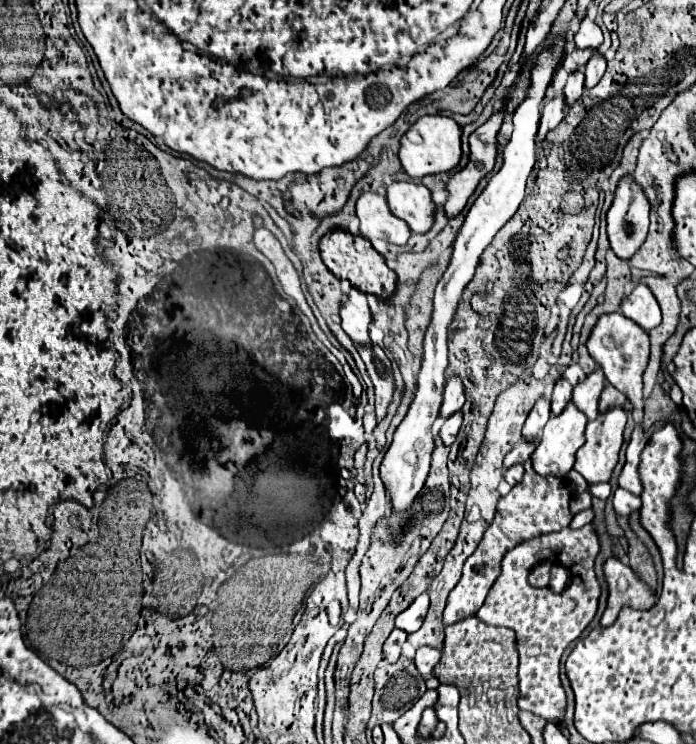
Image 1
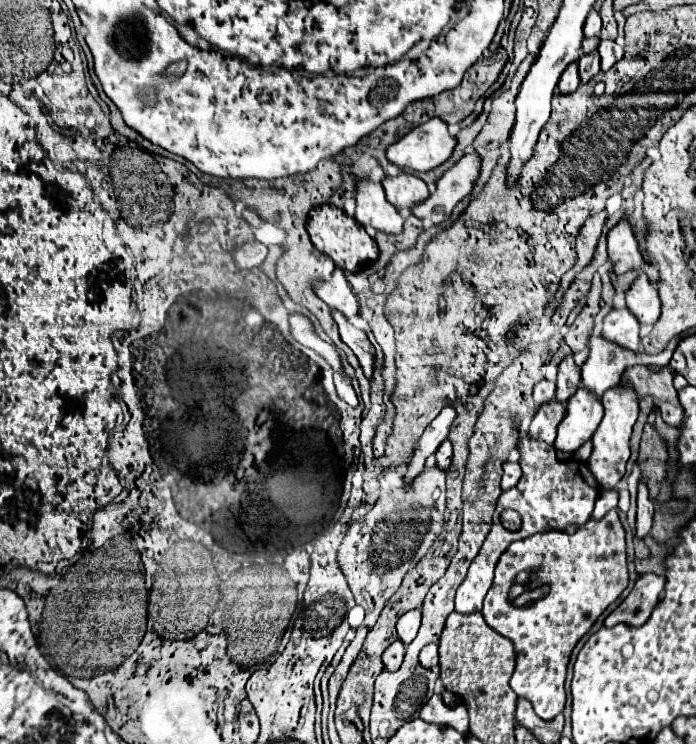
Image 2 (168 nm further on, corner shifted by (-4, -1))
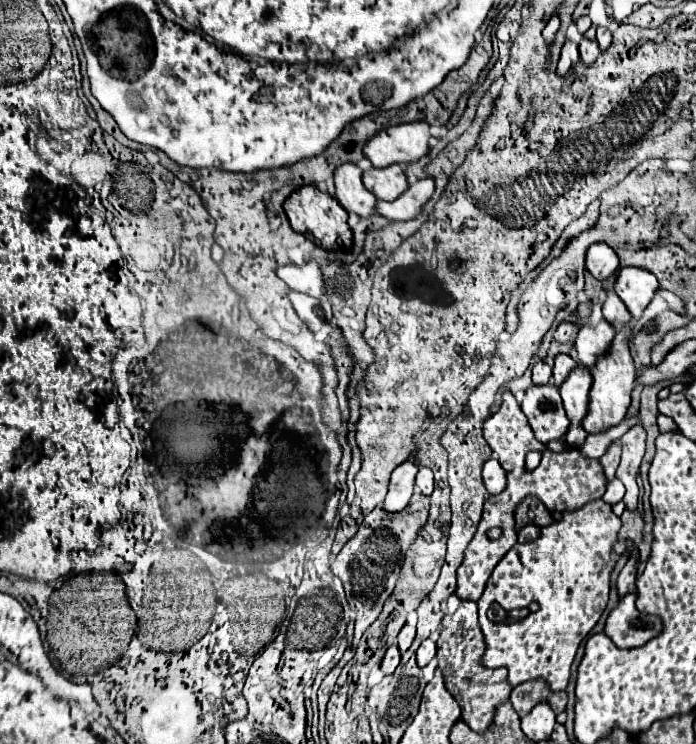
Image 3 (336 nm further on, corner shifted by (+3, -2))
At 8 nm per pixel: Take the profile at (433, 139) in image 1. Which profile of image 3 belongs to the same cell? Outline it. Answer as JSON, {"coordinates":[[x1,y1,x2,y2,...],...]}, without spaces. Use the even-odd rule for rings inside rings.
{"coordinates":[[414,121,394,125,372,137,364,155,374,167,388,167,394,163,416,163,430,151,430,125,426,121]]}

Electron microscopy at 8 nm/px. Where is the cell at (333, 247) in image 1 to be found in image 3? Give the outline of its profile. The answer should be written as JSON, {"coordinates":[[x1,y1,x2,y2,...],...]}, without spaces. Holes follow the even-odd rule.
{"coordinates":[[316,185,300,187,290,199,286,201,286,215,294,231,302,233,306,239,316,243,322,249,342,249,348,251,354,245,354,233,348,225,348,213,338,205,334,197,316,189]]}

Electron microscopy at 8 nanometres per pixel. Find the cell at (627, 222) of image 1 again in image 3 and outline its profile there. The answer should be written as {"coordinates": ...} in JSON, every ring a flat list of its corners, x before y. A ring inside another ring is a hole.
{"coordinates":[[594,243,586,253,586,269,600,281,614,275,620,261,616,251,606,243]]}

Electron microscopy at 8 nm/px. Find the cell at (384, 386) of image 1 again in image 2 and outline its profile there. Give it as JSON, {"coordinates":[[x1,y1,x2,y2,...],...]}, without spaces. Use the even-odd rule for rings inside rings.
{"coordinates":[[331,308,329,312,331,312,331,316,335,318,335,324,339,326,339,336,341,336,341,340,353,350,353,354,357,356,357,360,359,360,365,376,371,378,371,374,373,374,373,354,375,354,375,350,373,350,371,342,367,340,365,332,353,328,353,326,347,322,347,318,341,316,341,312,337,312,337,310,333,310,333,308]]}

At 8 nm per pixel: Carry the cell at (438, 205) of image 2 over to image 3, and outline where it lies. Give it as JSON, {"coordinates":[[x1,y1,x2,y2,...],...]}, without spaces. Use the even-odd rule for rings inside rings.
{"coordinates":[[424,177,418,183,410,185,394,201,378,201,378,213,392,221,410,221,422,213,422,207,430,201,434,193,434,179]]}

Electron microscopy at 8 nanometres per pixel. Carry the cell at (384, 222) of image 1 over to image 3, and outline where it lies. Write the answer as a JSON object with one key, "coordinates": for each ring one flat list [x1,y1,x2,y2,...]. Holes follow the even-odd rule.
{"coordinates":[[344,163,334,173,336,199,348,211,364,219,376,215,376,197,362,185,362,169,354,163]]}

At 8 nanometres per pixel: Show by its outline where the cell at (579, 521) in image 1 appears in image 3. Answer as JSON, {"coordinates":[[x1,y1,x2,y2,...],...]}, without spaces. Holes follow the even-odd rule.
{"coordinates":[[614,479,614,481,608,483,608,489,606,489,602,499,606,503,610,503,610,505,616,505,618,501,622,501,622,497,624,497,624,485,618,479]]}

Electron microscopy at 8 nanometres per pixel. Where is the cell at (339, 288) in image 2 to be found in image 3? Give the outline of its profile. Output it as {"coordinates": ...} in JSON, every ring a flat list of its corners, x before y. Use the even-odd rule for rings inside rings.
{"coordinates":[[308,261,304,265,284,265,278,267,278,277,298,293,306,293,316,299,326,299,328,291,324,285,324,275,322,269,316,261]]}

